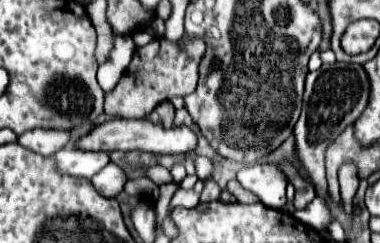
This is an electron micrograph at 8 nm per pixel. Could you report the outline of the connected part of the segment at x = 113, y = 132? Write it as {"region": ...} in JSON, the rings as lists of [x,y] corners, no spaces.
{"region":[[[115,118],[103,124],[93,126],[85,136],[75,140],[75,148],[79,150],[141,150],[153,154],[187,154],[197,146],[197,136],[189,128],[163,128],[161,124],[153,124],[149,120],[125,120]]]}

